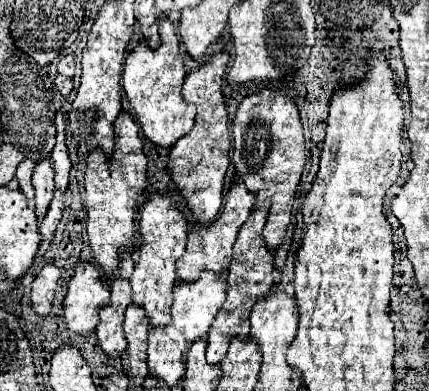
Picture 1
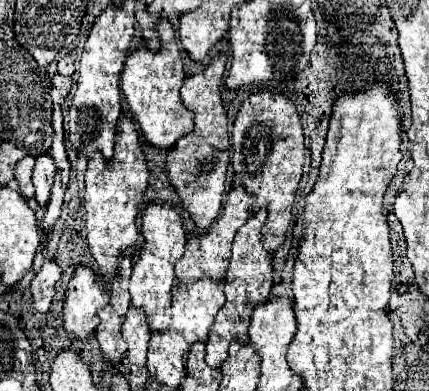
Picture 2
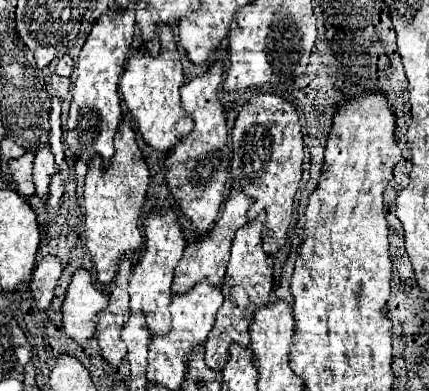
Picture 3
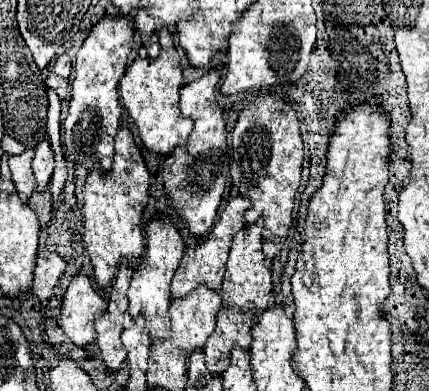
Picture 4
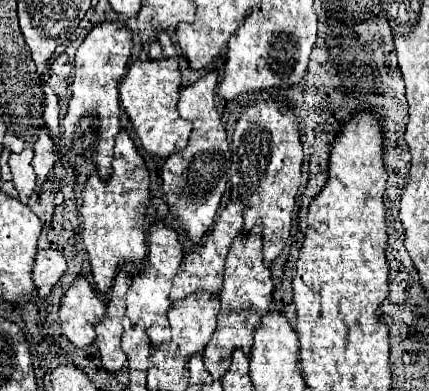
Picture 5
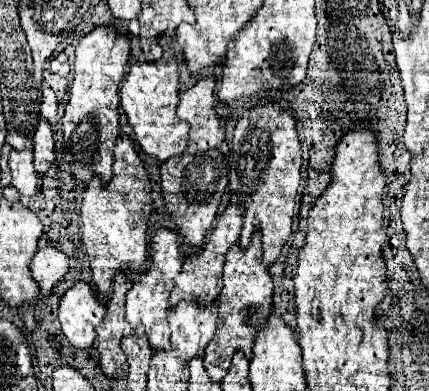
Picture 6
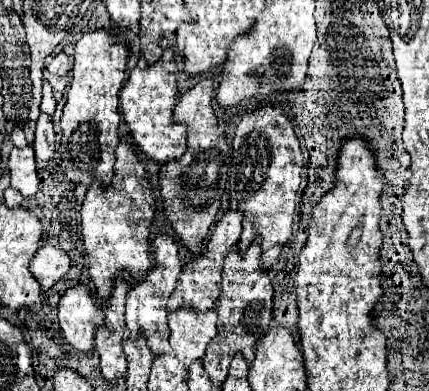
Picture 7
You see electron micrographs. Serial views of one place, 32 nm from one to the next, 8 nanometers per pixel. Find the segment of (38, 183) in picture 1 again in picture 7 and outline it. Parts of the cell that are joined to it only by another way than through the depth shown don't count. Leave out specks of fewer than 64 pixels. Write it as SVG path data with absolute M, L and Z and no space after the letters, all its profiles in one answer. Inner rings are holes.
M40 114L38 124L36 124L36 138L34 138L34 150L36 150L36 166L46 168L48 160L52 158L54 152L54 128L52 120L48 114Z

